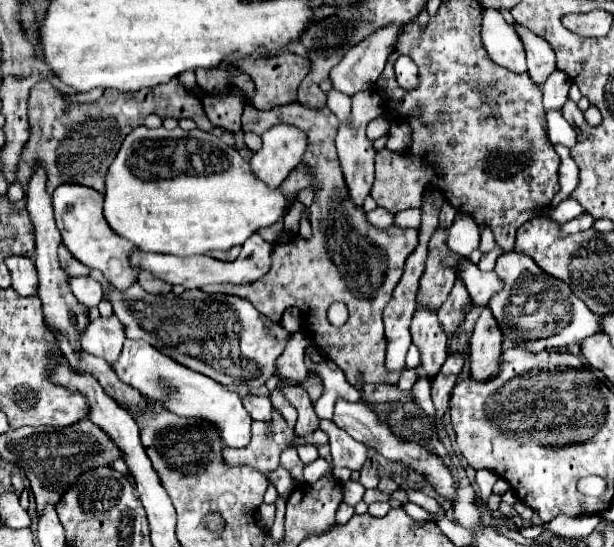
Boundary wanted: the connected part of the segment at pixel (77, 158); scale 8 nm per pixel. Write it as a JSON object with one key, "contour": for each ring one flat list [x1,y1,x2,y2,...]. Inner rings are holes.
{"contour":[[172,79,164,87,152,87,152,89,142,89,134,97,120,95,124,103,110,101,114,95,120,95,118,91,106,89,104,95,94,101,94,103,66,103,58,89,54,89,48,81,40,81,30,89,30,99,28,99,28,123,30,123,30,139,22,149,22,161,18,169,18,181,28,185,28,179,32,175,32,163,40,161,42,167,48,173,48,193,62,185,62,183,76,183,76,185,86,185,92,187,100,193,104,193,104,177,114,161,124,137,136,129,138,125,144,123,144,119,154,113,162,119,174,117,190,117,198,129,208,131,208,133,218,133,224,135,222,129,212,125,202,109,202,103,198,97,190,91,186,91,178,79]]}

